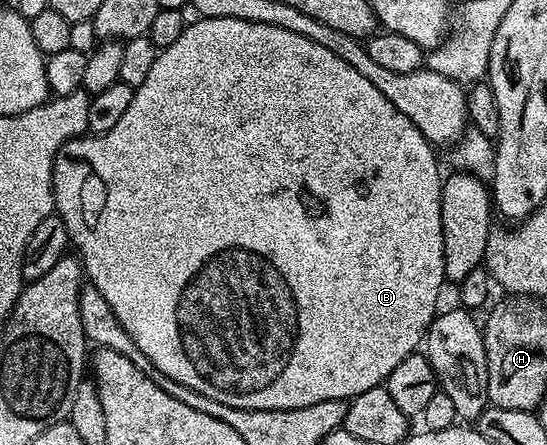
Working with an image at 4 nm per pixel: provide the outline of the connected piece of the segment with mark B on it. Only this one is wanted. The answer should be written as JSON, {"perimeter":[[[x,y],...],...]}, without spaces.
{"perimeter":[[[203,17],[199,21],[186,24],[180,32],[180,38],[174,44],[159,49],[156,64],[152,64],[152,69],[148,72],[148,80],[134,87],[132,104],[128,104],[123,118],[112,127],[112,132],[71,138],[69,142],[62,143],[54,161],[54,209],[67,228],[69,245],[78,249],[76,257],[82,263],[89,285],[95,286],[100,296],[108,300],[112,312],[116,312],[116,320],[124,324],[124,332],[128,332],[128,336],[136,340],[136,348],[140,348],[140,352],[144,352],[144,356],[152,360],[152,364],[161,374],[176,380],[176,384],[184,384],[184,388],[192,388],[192,392],[200,392],[200,396],[220,400],[220,404],[228,404],[232,408],[242,408],[242,402],[258,402],[258,410],[308,408],[308,404],[320,404],[320,400],[349,400],[360,392],[368,392],[368,388],[383,385],[392,368],[396,368],[400,360],[415,353],[423,345],[427,330],[432,325],[435,315],[439,313],[438,293],[446,282],[444,232],[440,220],[440,196],[444,174],[443,171],[438,171],[438,158],[434,151],[435,147],[408,116],[404,116],[404,113],[400,112],[367,77],[358,75],[352,64],[336,56],[335,52],[328,51],[323,45],[316,44],[297,32],[273,27],[272,24]]]}

